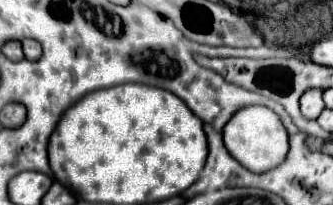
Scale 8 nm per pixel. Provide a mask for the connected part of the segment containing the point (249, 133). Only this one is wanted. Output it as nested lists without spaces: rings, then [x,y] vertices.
[[[263,105],[243,107],[241,111],[235,111],[229,123],[225,123],[223,127],[223,141],[227,151],[253,173],[263,173],[277,167],[289,151],[289,137],[285,127],[281,125],[279,117]]]

